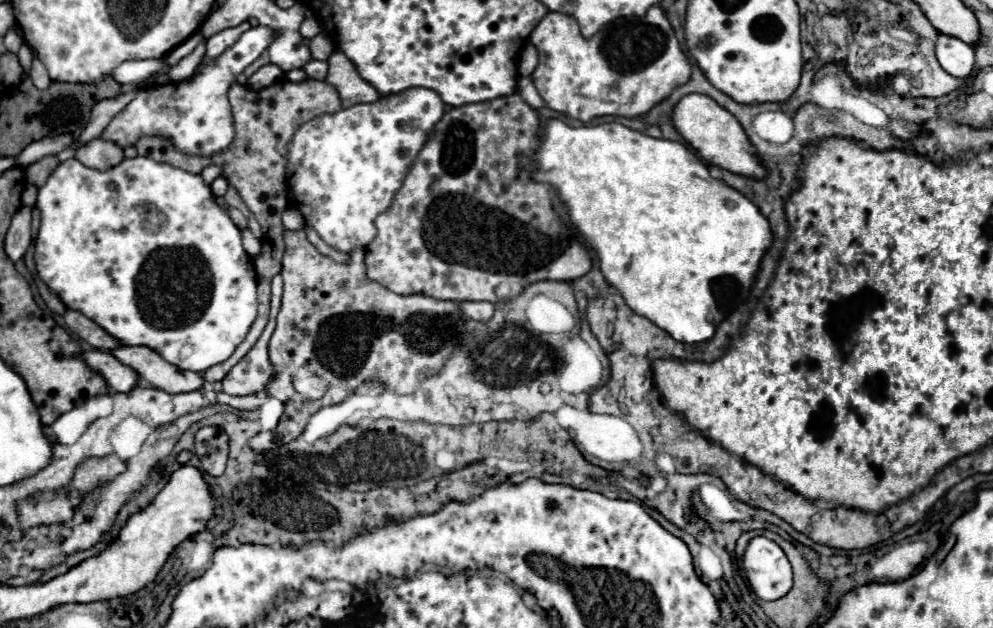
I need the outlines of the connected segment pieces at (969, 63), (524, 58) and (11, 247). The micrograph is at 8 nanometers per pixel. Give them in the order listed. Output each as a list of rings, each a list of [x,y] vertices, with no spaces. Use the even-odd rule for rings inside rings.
[[[939,34],[937,60],[943,70],[959,80],[967,80],[975,68],[975,50],[959,38]]]
[[[527,44],[519,56],[519,66],[517,66],[519,76],[531,76],[535,66],[537,66],[537,50],[535,50],[535,46]]]
[[[21,206],[11,220],[11,226],[5,238],[5,252],[11,262],[21,260],[27,246],[31,244],[31,212],[33,208]]]

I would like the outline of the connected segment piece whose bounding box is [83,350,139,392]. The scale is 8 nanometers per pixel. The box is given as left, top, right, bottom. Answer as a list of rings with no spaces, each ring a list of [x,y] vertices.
[[[93,350],[93,352],[85,352],[83,358],[93,370],[103,374],[103,378],[107,380],[113,392],[131,392],[131,388],[135,388],[139,382],[139,374],[133,368],[127,368],[127,364],[119,362],[109,352]]]

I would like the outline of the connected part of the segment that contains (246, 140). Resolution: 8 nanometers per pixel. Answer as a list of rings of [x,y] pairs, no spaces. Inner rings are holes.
[[[279,80],[259,92],[251,92],[243,88],[241,84],[233,84],[229,88],[229,102],[231,102],[231,112],[235,120],[235,140],[231,142],[231,148],[227,152],[217,152],[215,156],[187,156],[185,152],[179,152],[171,140],[163,136],[141,136],[135,144],[139,156],[151,156],[157,162],[167,162],[171,166],[183,168],[187,172],[199,174],[207,164],[223,164],[225,172],[223,176],[237,188],[241,194],[243,202],[247,208],[255,214],[257,222],[263,228],[263,252],[259,258],[253,260],[257,276],[259,276],[259,314],[257,320],[253,322],[247,338],[237,346],[237,350],[227,358],[225,362],[209,368],[203,378],[207,382],[219,382],[225,378],[225,374],[255,346],[257,338],[261,336],[267,316],[269,316],[269,296],[271,296],[271,278],[281,272],[281,258],[285,252],[285,242],[283,242],[283,224],[281,224],[281,214],[287,208],[287,184],[285,184],[285,168],[287,168],[287,144],[291,144],[291,136],[295,134],[295,128],[299,124],[305,124],[307,120],[313,120],[315,116],[323,116],[327,112],[339,112],[341,110],[341,100],[335,92],[333,86],[321,80],[303,80],[303,82],[289,82],[289,80]]]

